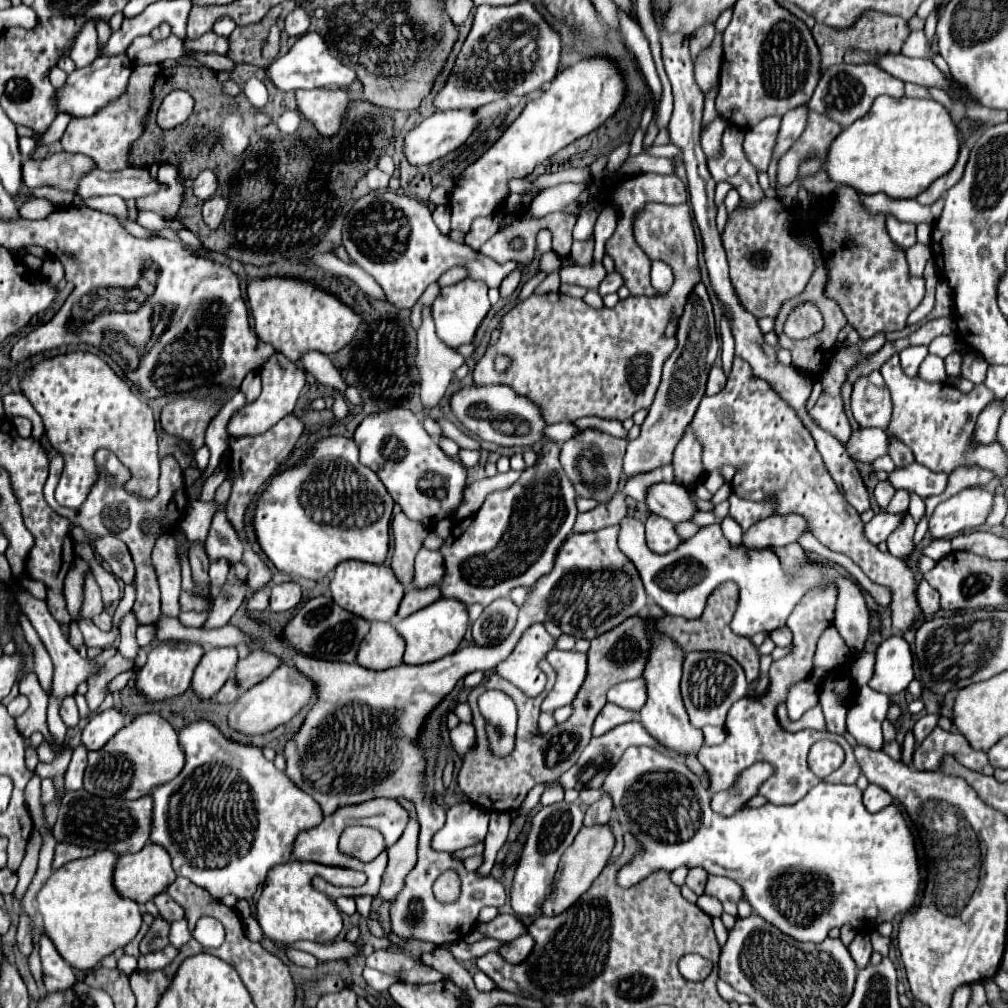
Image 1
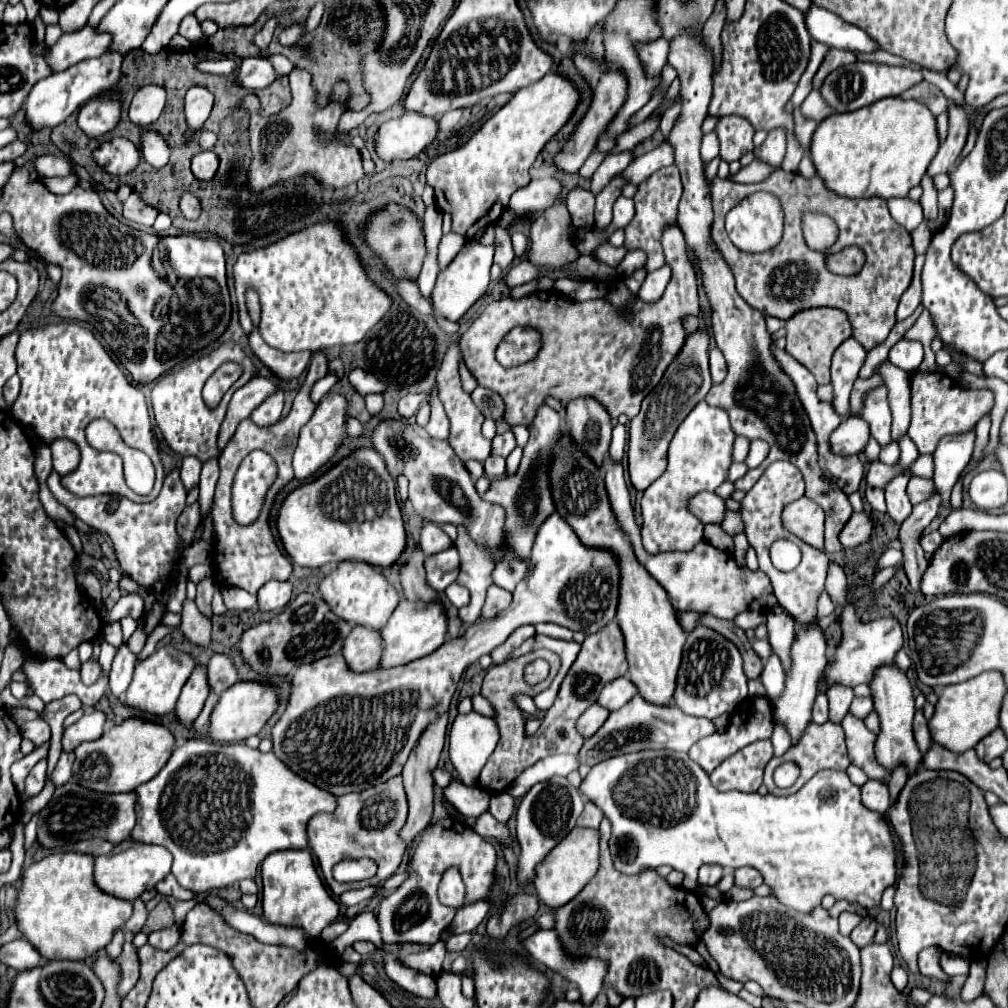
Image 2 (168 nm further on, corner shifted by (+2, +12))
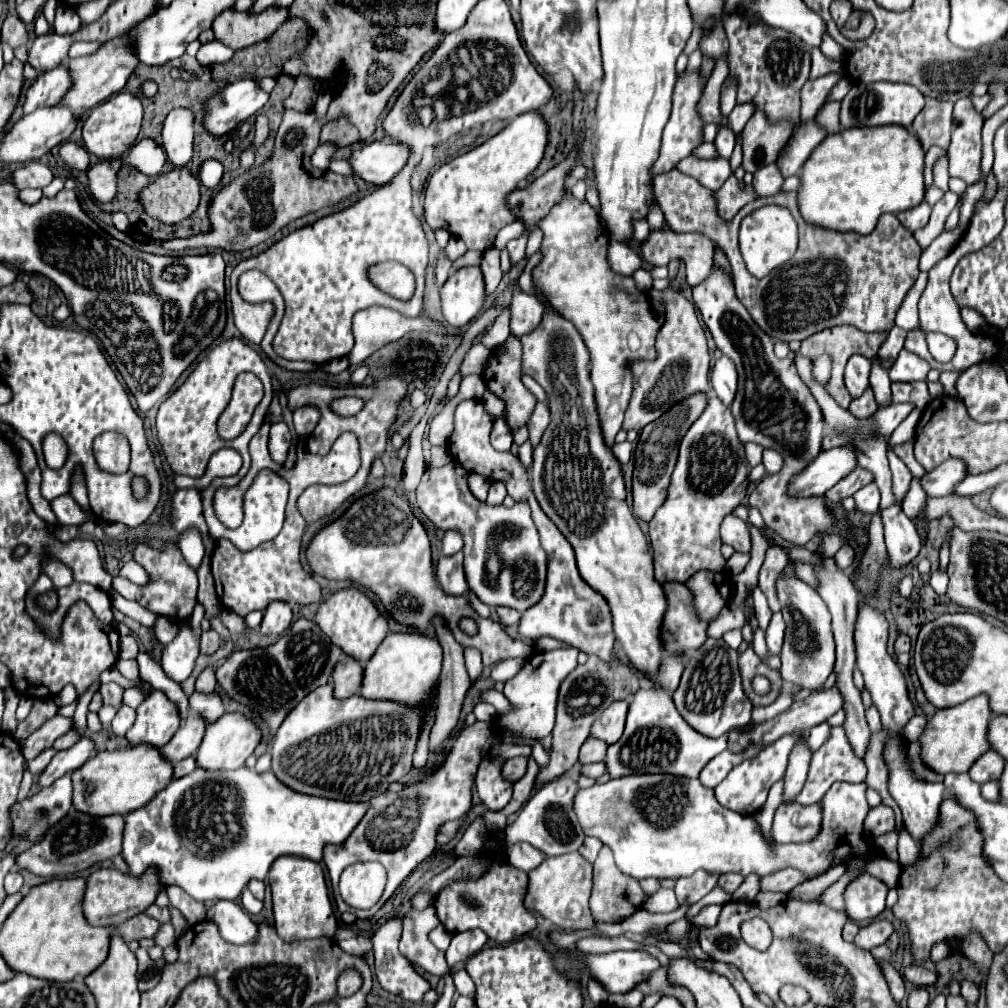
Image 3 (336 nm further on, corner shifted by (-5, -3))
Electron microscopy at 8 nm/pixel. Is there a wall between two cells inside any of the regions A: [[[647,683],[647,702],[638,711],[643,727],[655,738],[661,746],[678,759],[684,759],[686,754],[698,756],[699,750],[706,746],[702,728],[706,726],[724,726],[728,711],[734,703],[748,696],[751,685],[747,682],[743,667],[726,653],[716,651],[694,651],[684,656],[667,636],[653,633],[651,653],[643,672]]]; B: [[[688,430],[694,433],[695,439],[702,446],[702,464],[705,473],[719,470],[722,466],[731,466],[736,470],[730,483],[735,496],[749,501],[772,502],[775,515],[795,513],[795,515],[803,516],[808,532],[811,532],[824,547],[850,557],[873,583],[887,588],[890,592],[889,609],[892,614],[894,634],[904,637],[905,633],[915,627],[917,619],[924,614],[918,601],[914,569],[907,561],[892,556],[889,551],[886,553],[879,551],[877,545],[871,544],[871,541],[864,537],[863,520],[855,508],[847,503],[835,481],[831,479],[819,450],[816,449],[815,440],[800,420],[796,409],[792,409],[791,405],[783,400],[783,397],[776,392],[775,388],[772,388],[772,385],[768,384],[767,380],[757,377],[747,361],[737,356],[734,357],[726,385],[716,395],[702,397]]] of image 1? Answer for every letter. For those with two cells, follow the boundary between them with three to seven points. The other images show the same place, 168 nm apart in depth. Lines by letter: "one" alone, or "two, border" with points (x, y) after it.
A: two, border (684, 656), (681, 664), (679, 692), (689, 721), (695, 727), (701, 729)
B: one

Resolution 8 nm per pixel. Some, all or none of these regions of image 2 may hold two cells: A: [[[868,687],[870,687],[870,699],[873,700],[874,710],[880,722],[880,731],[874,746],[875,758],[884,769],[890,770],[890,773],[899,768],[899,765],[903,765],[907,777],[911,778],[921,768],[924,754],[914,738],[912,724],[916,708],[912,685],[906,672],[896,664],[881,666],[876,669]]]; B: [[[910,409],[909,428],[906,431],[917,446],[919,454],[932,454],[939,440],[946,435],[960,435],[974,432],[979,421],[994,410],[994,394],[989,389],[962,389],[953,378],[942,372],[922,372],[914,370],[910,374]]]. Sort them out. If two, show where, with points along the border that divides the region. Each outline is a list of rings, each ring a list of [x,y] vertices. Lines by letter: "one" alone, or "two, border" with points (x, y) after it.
A: one
B: one

